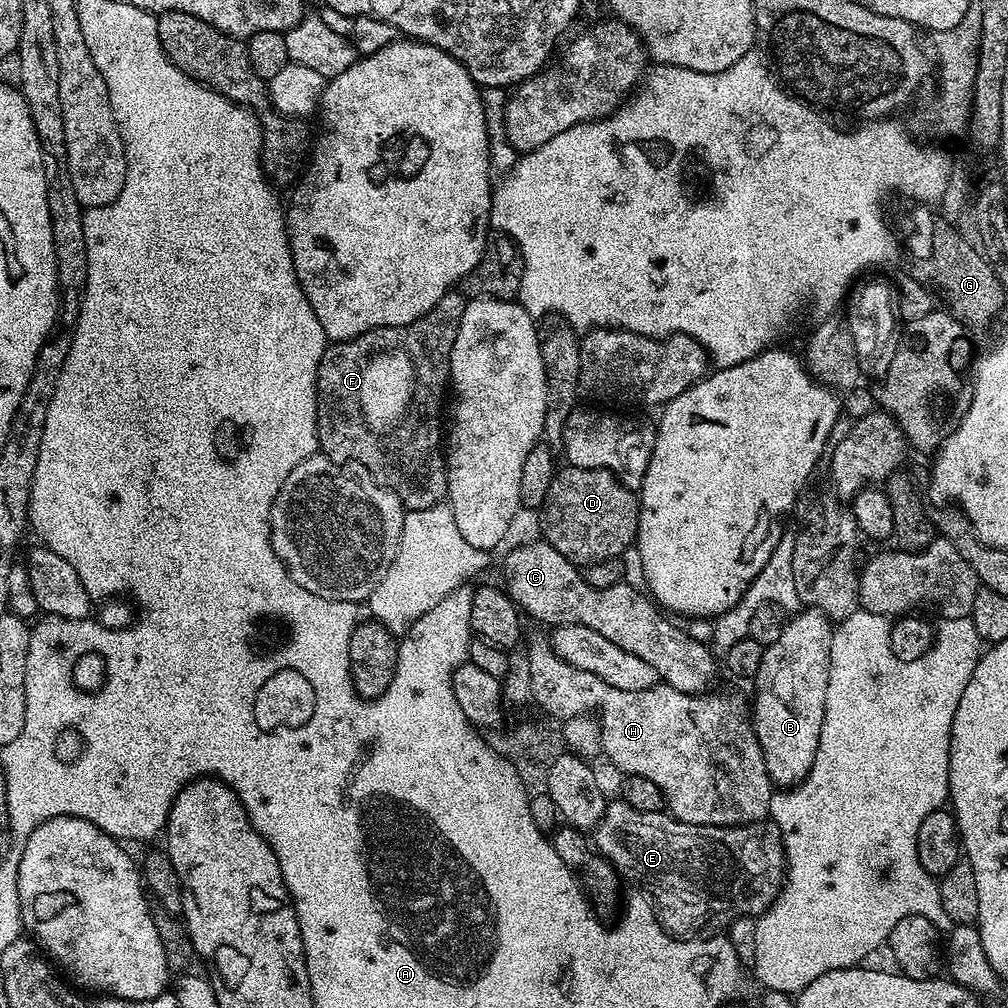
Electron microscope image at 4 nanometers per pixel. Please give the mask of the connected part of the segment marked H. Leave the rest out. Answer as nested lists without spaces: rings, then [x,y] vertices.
[[[547,639],[527,641],[526,647],[530,662],[531,699],[534,703],[542,711],[557,716],[560,722],[572,716],[594,714],[600,723],[603,755],[608,755],[609,762],[621,768],[621,773],[650,778],[650,782],[662,790],[667,811],[674,819],[687,824],[739,828],[755,826],[768,816],[774,785],[762,758],[756,729],[752,727],[749,713],[745,705],[744,708],[740,705],[738,697],[723,696],[717,690],[693,694],[674,690],[663,682],[637,692],[618,690],[602,678],[567,664]]]

